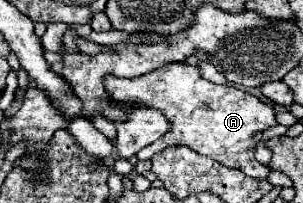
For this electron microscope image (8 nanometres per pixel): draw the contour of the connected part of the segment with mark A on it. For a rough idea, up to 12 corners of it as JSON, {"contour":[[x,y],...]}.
{"contour":[[189,63],[133,79],[111,99],[157,109],[171,129],[137,153],[185,145],[265,179],[251,137],[273,107]]}

